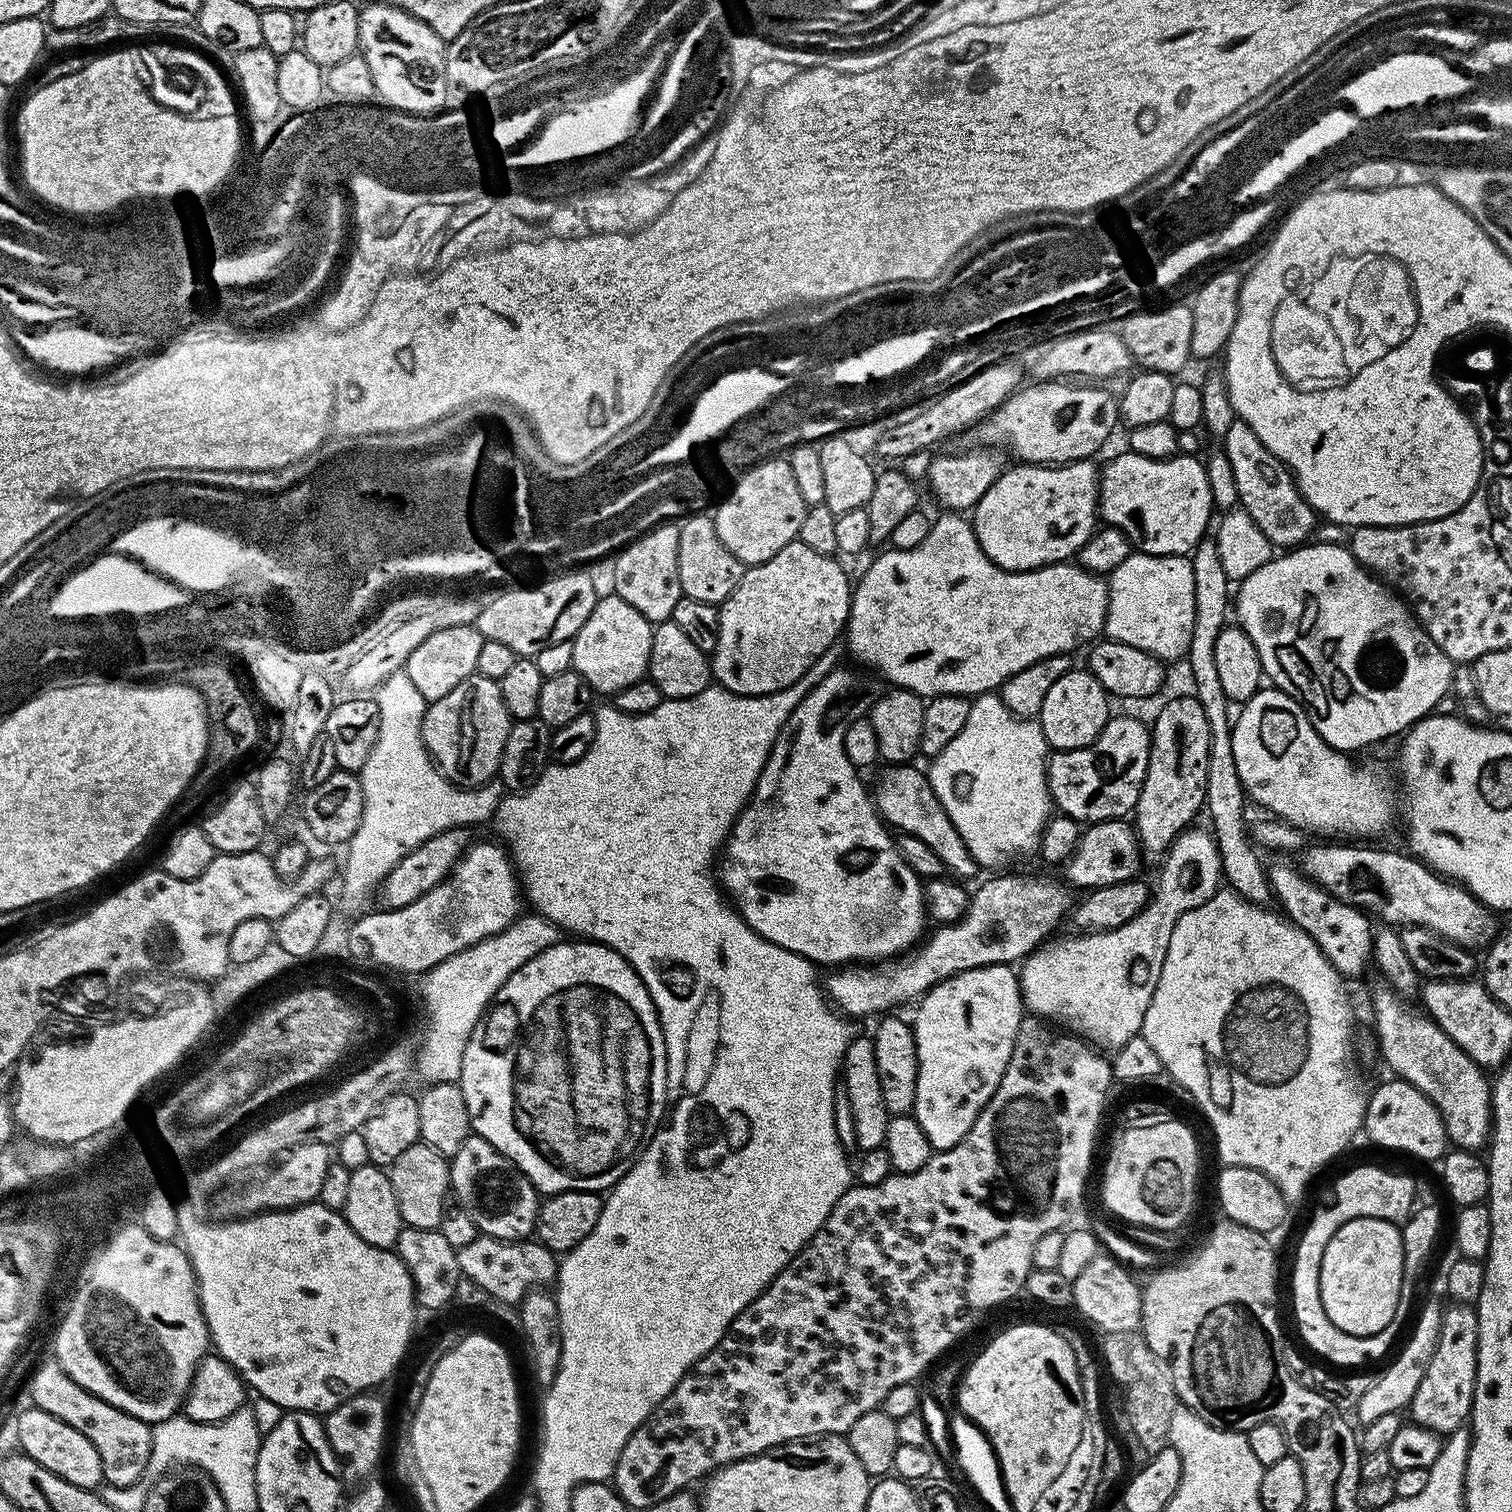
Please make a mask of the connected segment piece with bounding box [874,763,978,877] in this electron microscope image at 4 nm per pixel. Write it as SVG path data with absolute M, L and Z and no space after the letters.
M911 763L888 766L877 778L874 803L881 820L897 833L921 839L937 855L945 869L949 873L953 872L951 873L953 877L974 875L978 872L978 865L976 859L966 850L966 844L962 842L962 834L954 830L954 822L950 822L950 814L946 814L942 802L938 802L927 775L921 769L919 772L912 767Z

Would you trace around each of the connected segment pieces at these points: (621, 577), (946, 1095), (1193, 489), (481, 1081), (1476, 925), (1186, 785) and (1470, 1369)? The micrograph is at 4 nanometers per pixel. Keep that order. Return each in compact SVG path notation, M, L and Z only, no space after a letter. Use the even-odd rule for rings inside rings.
M665 522L659 527L644 533L639 539L633 540L616 557L616 588L615 595L620 596L634 610L642 613L647 620L659 622L667 620L672 615L674 606L678 606L681 598L680 583L678 582L678 562L676 561L676 539L680 537L679 527L675 523Z
M1006 964L971 968L935 984L924 993L918 1007L914 1031L918 1037L920 1057L914 1115L918 1126L926 1130L926 1138L930 1138L933 1149L953 1148L967 1134L970 1126L974 1126L978 1114L998 1090L1002 1074L1006 1074L1018 1026L1026 1012L1020 998L1020 981L1017 973Z
M1121 451L1121 456L1116 456L1108 465L1103 465L1100 473L1100 498L1098 512L1101 519L1113 528L1120 528L1121 531L1128 535L1131 545L1140 552L1148 553L1151 556L1185 556L1191 555L1195 551L1197 545L1207 535L1206 528L1210 520L1212 512L1214 513L1214 505L1212 503L1212 495L1210 494L1210 482L1208 481L1208 469L1203 459L1197 458L1195 455L1177 454L1168 460L1155 460L1154 458L1142 458L1142 454L1134 454L1133 452Z
M558 942L542 954L530 958L526 966L506 978L496 999L484 1013L483 1020L470 1034L470 1042L466 1042L466 1054L462 1054L462 1074L458 1083L466 1098L466 1110L470 1110L473 1133L490 1142L490 1146L497 1148L511 1164L522 1170L537 1193L551 1194L570 1190L603 1193L611 1190L629 1172L644 1152L645 1146L656 1137L656 1132L665 1119L670 1104L666 1042L660 1020L656 1016L656 1007L652 1005L642 978L638 978L636 971L614 949L595 942L564 943Z
M1352 842L1316 843L1320 844L1313 848L1305 847L1299 853L1298 868L1334 899L1363 906L1385 924L1428 928L1434 934L1469 950L1487 949L1496 939L1497 913L1477 900L1467 888L1449 882L1415 855L1403 856L1388 848L1355 848Z
M1190 696L1169 702L1151 725L1150 731L1150 762L1132 820L1143 853L1158 858L1195 821L1194 816L1205 805L1210 730L1201 703L1195 696Z
M1453 1303L1443 1309L1444 1321L1440 1324L1438 1346L1434 1358L1418 1386L1410 1405L1413 1425L1428 1428L1437 1434L1465 1427L1472 1411L1476 1385L1476 1359L1478 1358L1478 1318L1475 1307Z

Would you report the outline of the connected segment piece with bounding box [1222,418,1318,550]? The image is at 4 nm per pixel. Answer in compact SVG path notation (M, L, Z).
M1239 418L1233 419L1226 430L1222 445L1222 455L1230 458L1230 466L1234 469L1239 507L1257 524L1269 542L1280 550L1295 550L1309 543L1318 528L1318 514L1306 502L1299 483L1283 462L1266 450L1258 434L1254 434L1246 421Z

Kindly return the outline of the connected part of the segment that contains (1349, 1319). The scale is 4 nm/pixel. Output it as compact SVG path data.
M1354 1218L1330 1238L1326 1254L1322 1254L1320 1293L1322 1306L1337 1332L1374 1338L1397 1319L1404 1251L1401 1229L1390 1220Z

